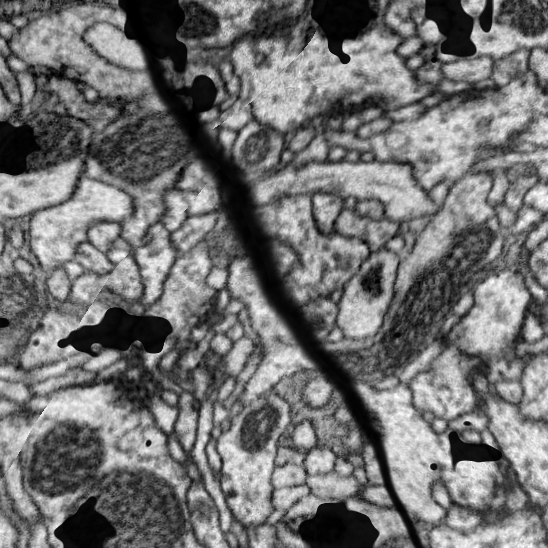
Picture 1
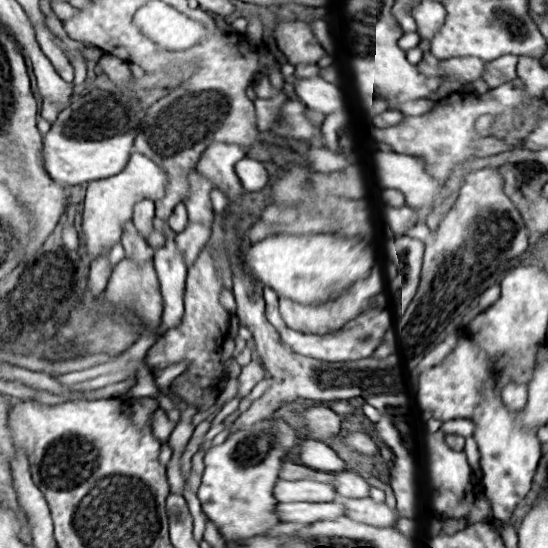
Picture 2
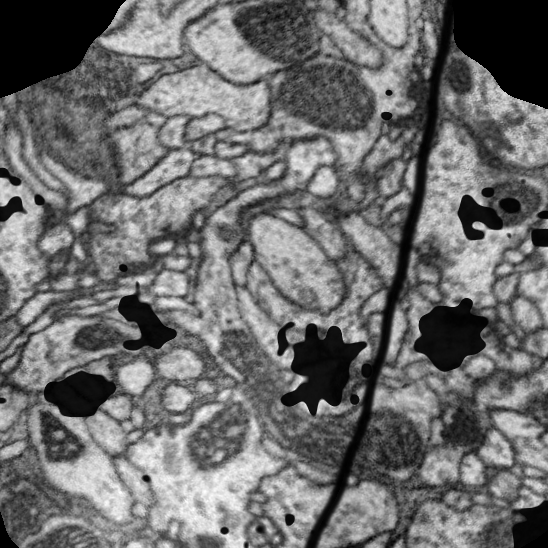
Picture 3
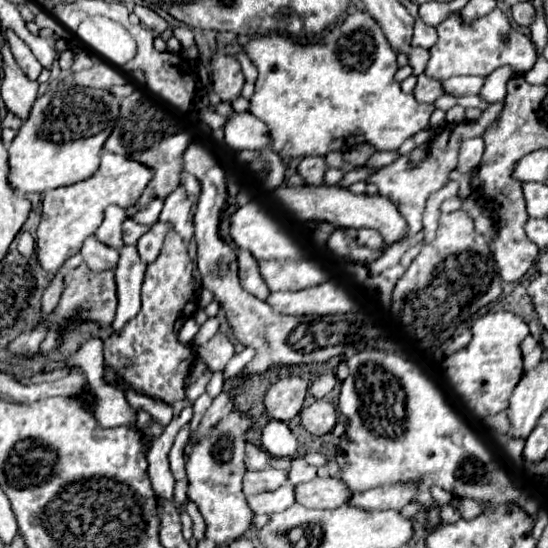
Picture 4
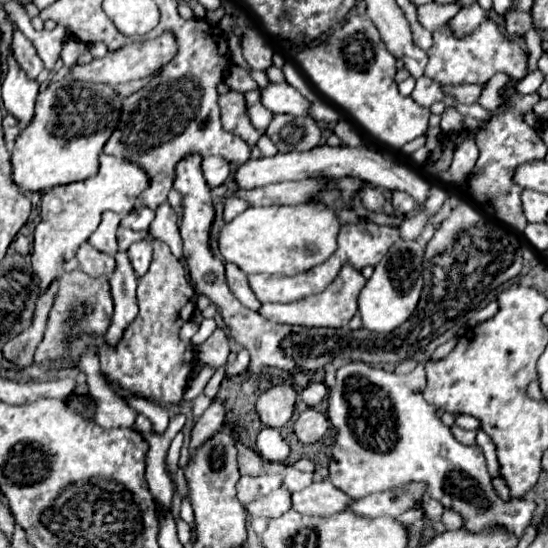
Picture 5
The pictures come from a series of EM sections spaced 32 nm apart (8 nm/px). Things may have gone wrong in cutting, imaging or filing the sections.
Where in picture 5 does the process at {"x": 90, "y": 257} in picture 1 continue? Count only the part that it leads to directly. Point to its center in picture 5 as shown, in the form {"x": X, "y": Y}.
{"x": 94, "y": 264}

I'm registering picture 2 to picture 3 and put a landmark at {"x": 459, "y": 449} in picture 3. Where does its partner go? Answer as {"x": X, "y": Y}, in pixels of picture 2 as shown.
{"x": 536, "y": 188}

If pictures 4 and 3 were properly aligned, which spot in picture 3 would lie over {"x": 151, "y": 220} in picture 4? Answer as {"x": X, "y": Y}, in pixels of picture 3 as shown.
{"x": 223, "y": 154}

